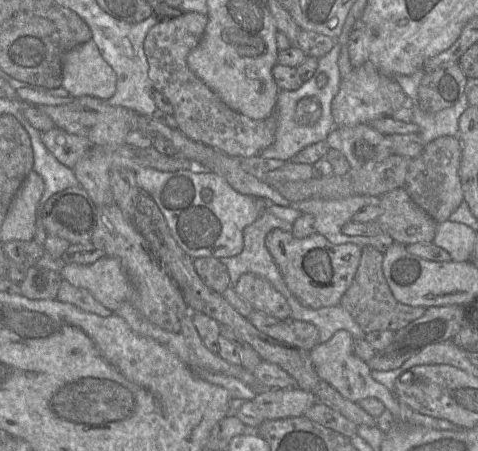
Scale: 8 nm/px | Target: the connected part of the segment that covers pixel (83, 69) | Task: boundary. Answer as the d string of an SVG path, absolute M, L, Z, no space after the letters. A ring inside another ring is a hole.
M91 39L63 56L63 82L71 98L92 96L110 99L117 89L117 77Z

